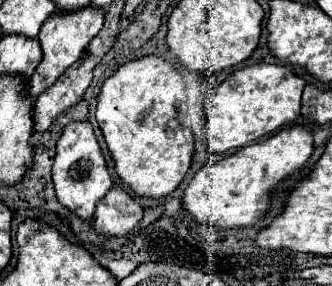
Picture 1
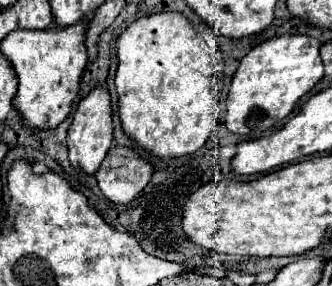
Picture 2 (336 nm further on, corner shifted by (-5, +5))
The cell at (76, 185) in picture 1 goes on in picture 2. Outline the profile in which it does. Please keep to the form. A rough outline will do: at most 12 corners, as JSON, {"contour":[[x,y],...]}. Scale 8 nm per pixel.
{"contour":[[106,87],[92,89],[68,129],[68,159],[96,175],[112,147]]}

